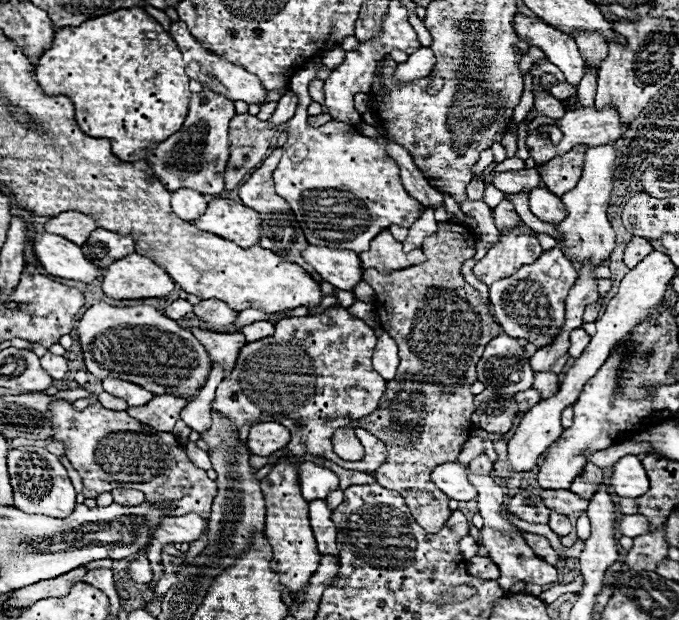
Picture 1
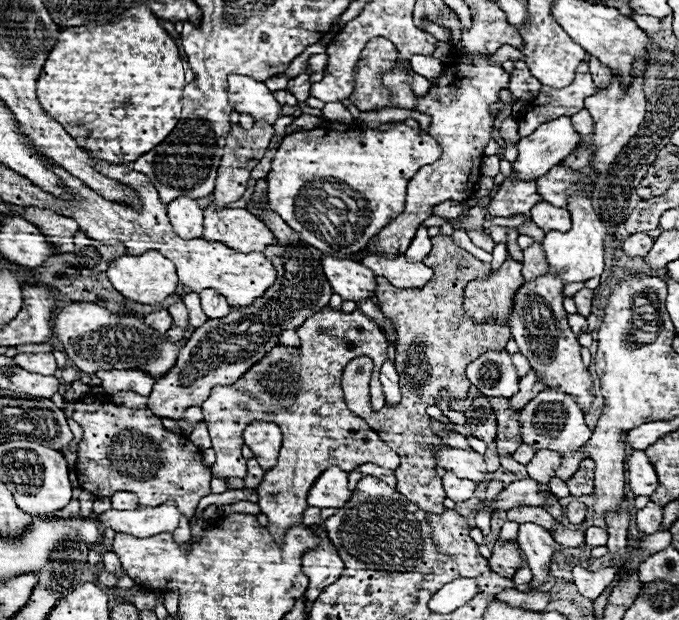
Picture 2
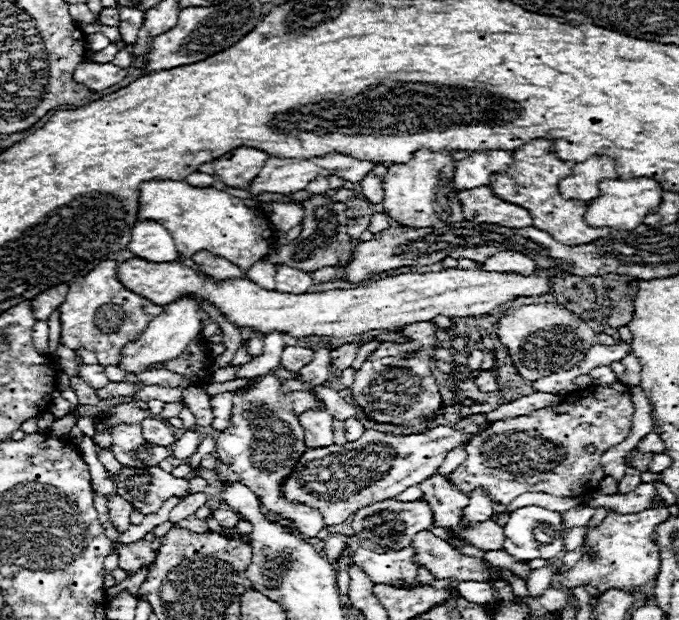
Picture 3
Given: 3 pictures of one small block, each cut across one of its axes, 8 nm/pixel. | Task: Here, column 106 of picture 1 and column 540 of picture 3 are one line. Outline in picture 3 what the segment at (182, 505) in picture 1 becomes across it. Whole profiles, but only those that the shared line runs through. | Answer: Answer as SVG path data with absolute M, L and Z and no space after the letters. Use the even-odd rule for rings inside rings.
M622 382L590 386L572 394L560 406L492 422L486 432L478 434L466 446L466 462L448 474L448 480L466 494L476 488L486 488L496 512L504 512L524 492L546 492L566 498L584 496L594 492L606 476L600 468L600 456L630 434L632 414L634 404L628 386ZM586 446L594 446L594 452L588 452Z

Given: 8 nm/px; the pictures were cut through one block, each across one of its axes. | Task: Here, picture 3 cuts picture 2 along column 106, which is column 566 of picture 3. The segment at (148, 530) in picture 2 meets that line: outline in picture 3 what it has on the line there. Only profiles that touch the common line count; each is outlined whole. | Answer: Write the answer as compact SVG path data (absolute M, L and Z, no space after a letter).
M576 506L576 508L570 508L570 510L562 512L562 520L564 520L566 528L586 526L592 516L594 516L594 510L588 508L588 506Z

